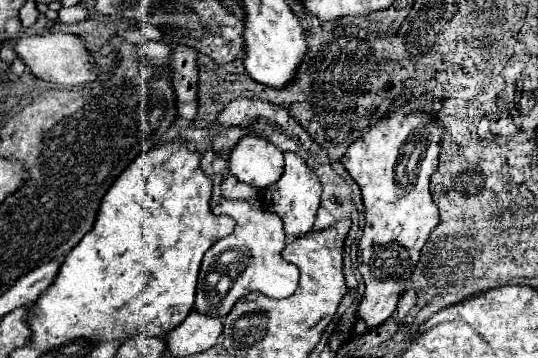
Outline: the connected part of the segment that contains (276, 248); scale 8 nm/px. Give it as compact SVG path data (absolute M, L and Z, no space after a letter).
M220 199L212 209L220 215L230 215L236 221L234 233L216 241L202 259L198 287L196 287L196 309L204 315L224 317L234 303L248 291L260 291L272 299L284 299L298 287L300 269L282 259L286 245L282 219L276 213L268 213L262 207L254 207L244 199Z

